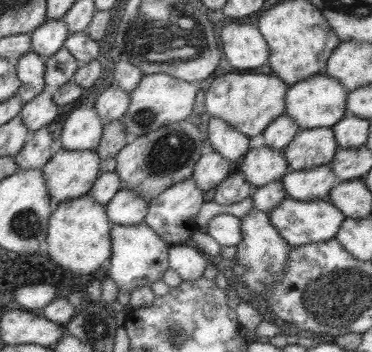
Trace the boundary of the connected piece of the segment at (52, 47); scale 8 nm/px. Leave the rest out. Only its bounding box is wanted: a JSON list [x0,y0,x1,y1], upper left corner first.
[30,19,70,59]

